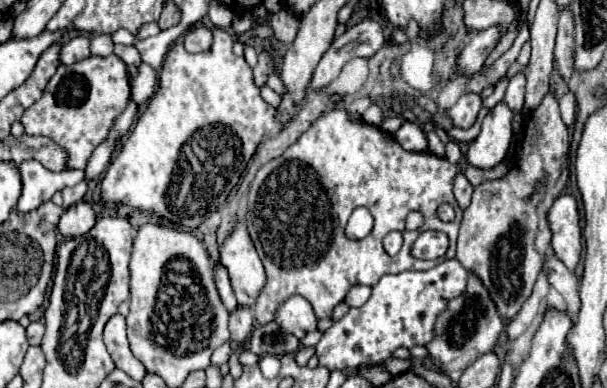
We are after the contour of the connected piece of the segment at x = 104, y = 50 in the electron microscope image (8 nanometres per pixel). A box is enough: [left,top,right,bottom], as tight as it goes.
[91,34,113,56]

